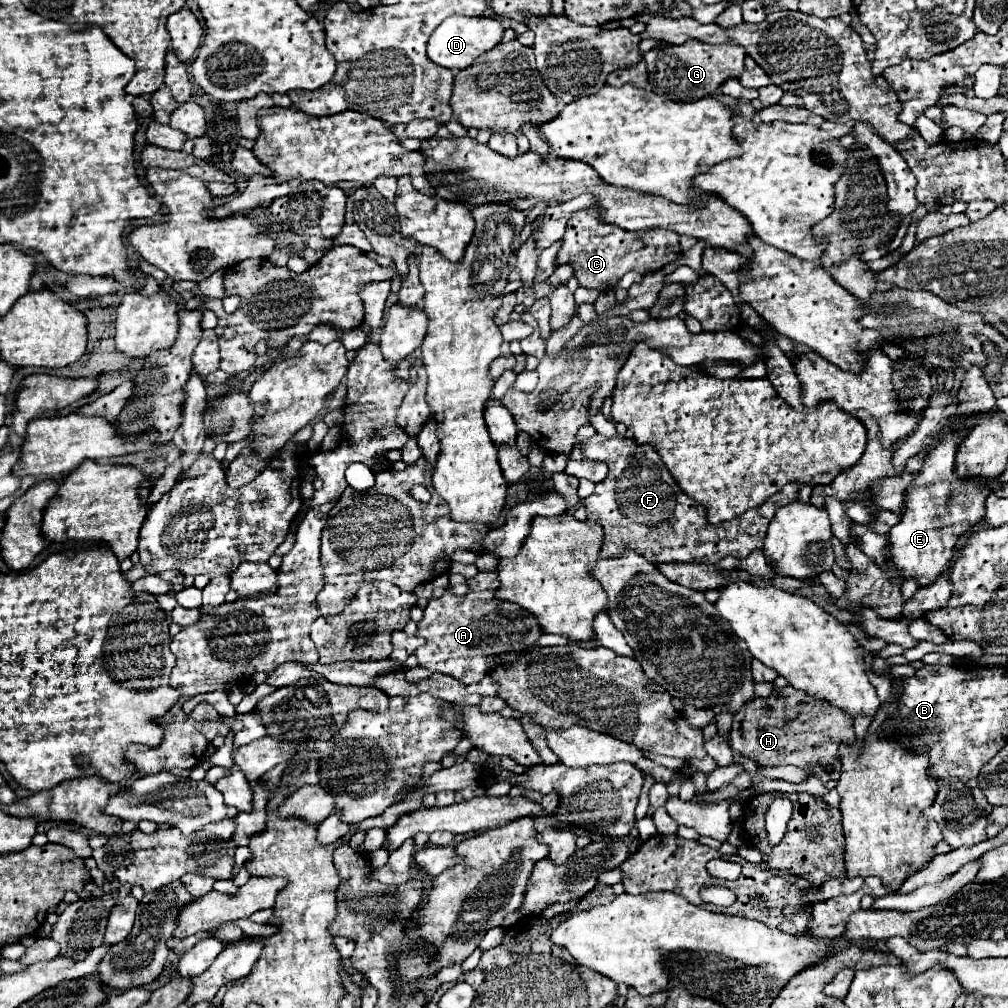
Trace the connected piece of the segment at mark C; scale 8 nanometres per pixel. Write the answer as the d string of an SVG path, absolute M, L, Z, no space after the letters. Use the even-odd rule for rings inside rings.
M584 208L574 212L568 220L560 252L556 254L556 266L570 264L576 272L574 276L580 286L610 290L630 270L636 270L640 274L650 274L678 258L680 254L678 234L670 230L626 232L626 230L618 230L618 226L606 226L604 222L600 222L598 214L600 214L598 208Z

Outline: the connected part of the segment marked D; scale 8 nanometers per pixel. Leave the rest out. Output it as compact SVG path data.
M450 16L446 18L430 36L428 40L428 58L444 68L456 68L462 70L466 66L472 66L474 60L492 50L496 44L500 44L504 34L504 28L500 24L500 20L490 18L490 16Z

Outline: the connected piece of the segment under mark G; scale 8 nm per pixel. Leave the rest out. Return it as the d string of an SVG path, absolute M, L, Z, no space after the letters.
M686 40L680 46L662 46L644 54L644 62L648 68L650 90L666 100L692 102L716 92L726 80L740 78L744 72L746 52L742 46L734 44L704 44L698 40Z

